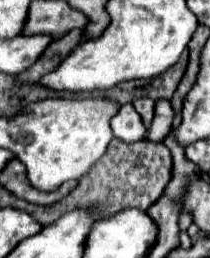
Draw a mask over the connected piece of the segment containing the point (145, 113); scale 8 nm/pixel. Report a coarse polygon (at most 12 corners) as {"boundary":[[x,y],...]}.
{"boundary":[[134,100],[136,112],[142,116],[148,128],[154,116],[154,100]]}

